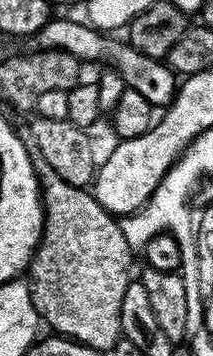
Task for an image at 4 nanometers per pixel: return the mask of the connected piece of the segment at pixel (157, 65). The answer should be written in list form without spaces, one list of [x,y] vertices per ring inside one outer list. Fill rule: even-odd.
[[[52,17],[44,29],[40,29],[35,35],[29,36],[28,45],[30,51],[63,51],[72,57],[76,57],[83,64],[106,63],[109,70],[120,73],[129,90],[140,93],[144,101],[148,101],[155,109],[165,109],[174,102],[180,86],[176,73],[171,67],[167,67],[161,59],[153,59],[144,53],[140,53],[128,41],[122,43],[113,34],[99,31],[91,27],[86,21],[77,23],[74,19],[58,19]]]

